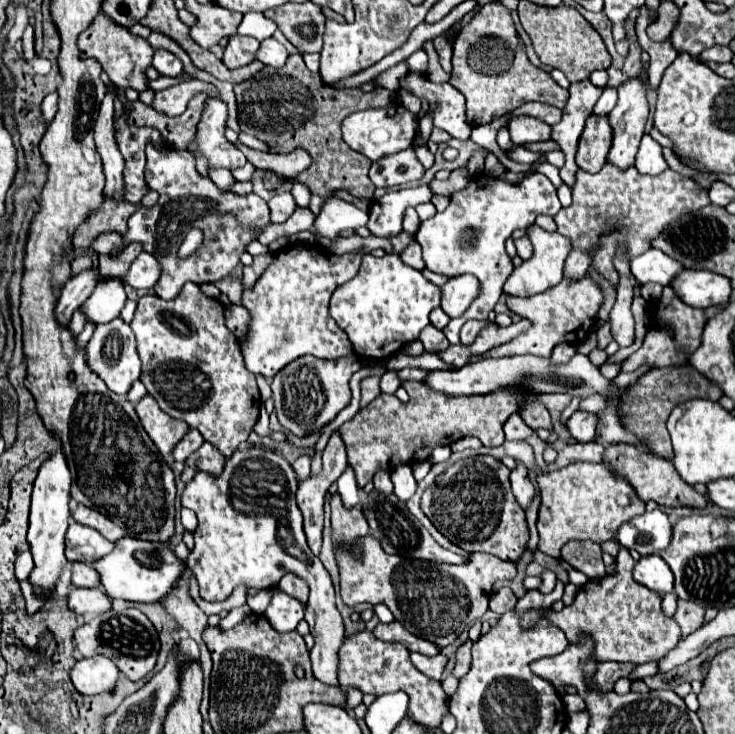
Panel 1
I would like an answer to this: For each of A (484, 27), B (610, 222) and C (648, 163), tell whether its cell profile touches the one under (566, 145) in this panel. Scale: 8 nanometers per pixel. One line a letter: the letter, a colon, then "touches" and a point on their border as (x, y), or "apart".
A: touches (567, 98)
B: touches (574, 178)
C: apart

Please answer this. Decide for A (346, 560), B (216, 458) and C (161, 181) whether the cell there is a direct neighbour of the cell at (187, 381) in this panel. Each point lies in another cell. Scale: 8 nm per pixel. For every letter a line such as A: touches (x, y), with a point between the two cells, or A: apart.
A: apart
B: touches (216, 448)
C: touches (178, 293)

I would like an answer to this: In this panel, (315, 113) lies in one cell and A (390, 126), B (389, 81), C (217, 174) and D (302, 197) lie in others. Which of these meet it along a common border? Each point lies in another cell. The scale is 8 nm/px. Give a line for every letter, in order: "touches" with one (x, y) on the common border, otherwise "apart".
A: touches (355, 115)
B: touches (387, 88)
C: apart
D: touches (305, 185)

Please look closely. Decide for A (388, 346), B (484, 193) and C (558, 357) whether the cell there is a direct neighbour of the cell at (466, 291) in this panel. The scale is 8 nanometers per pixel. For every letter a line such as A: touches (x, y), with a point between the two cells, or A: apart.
A: touches (440, 296)
B: touches (476, 295)
C: apart

